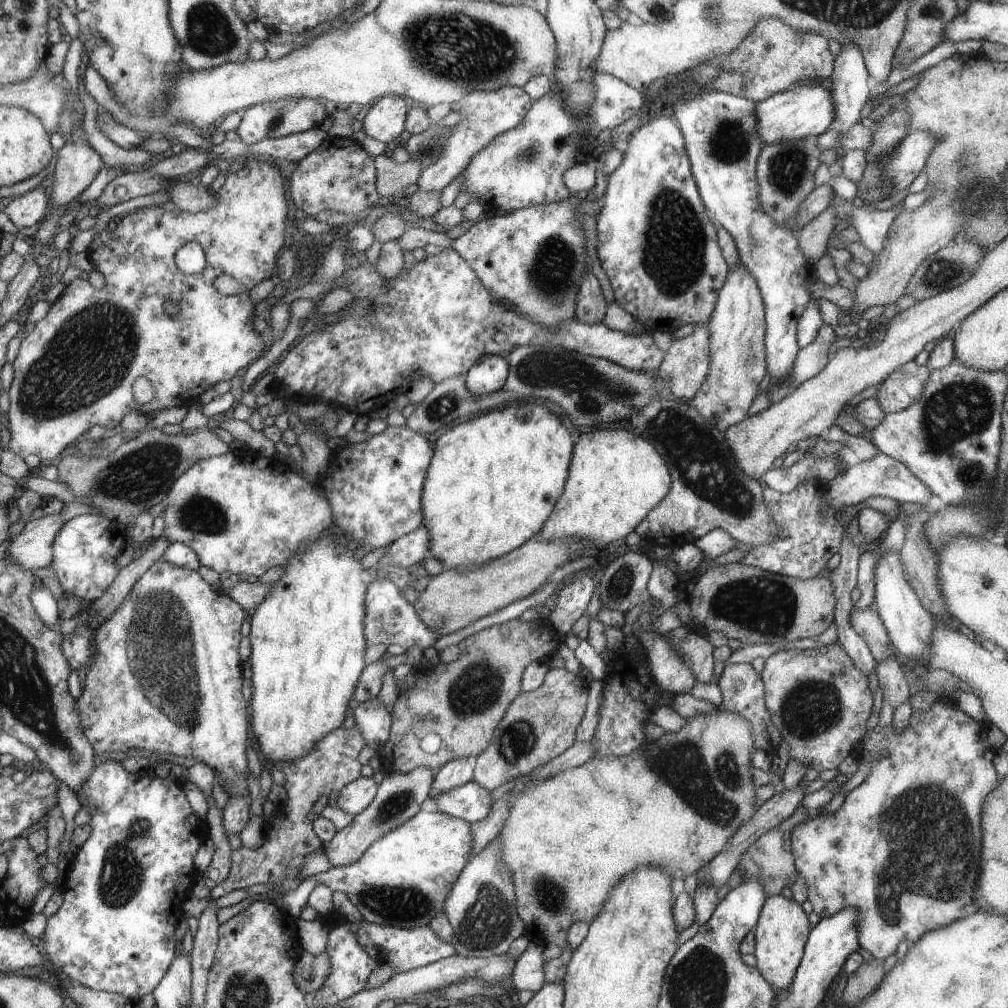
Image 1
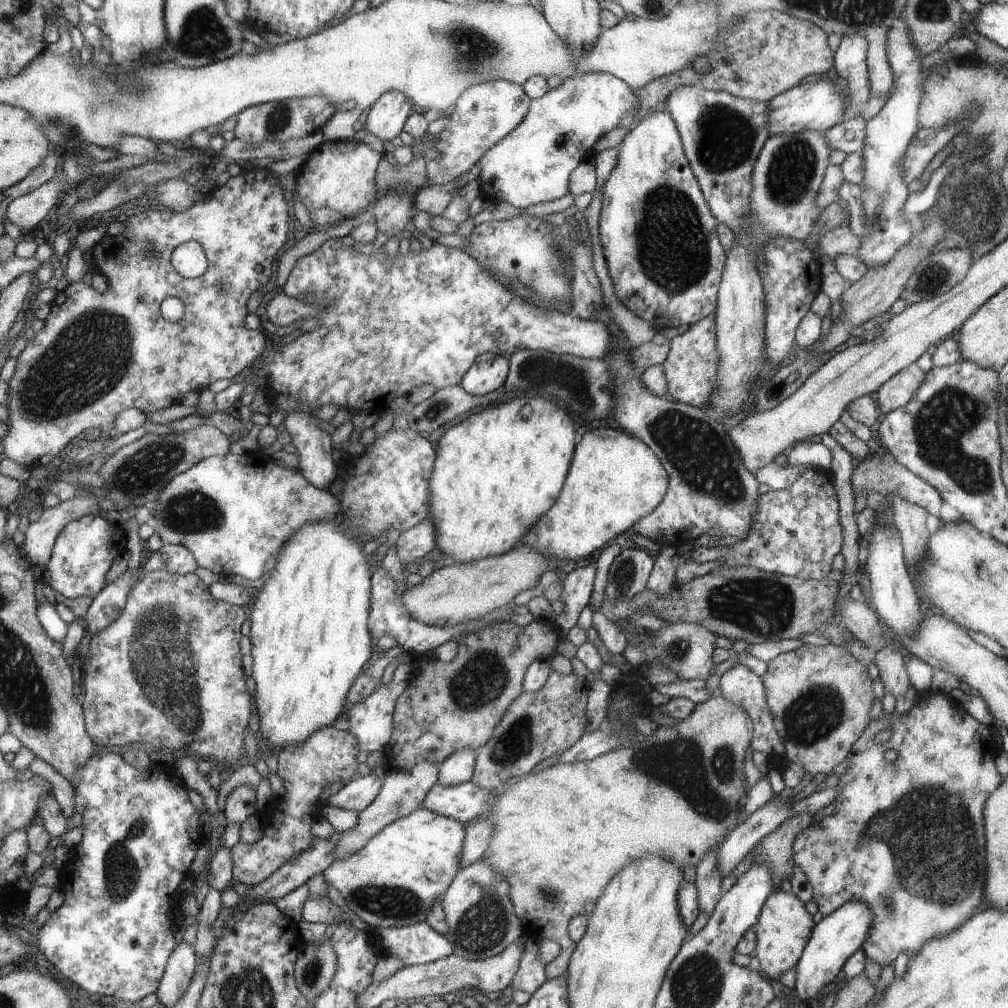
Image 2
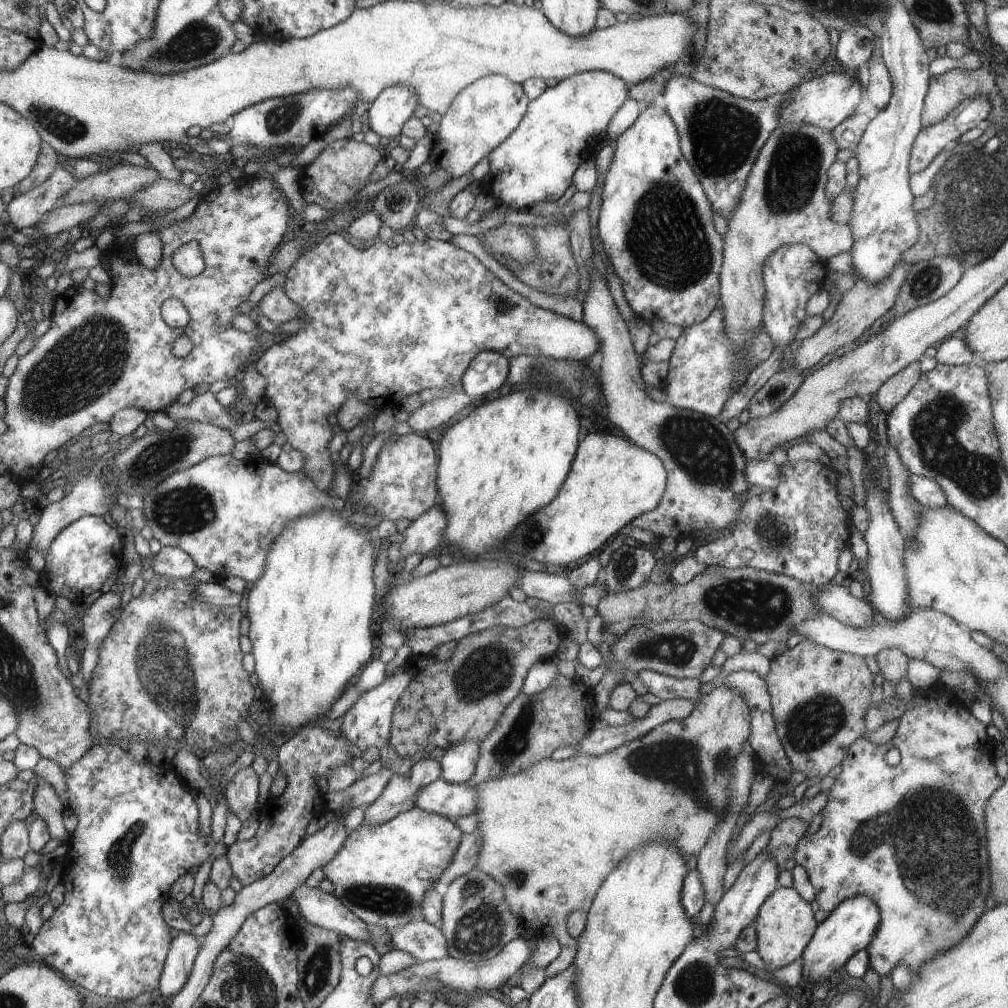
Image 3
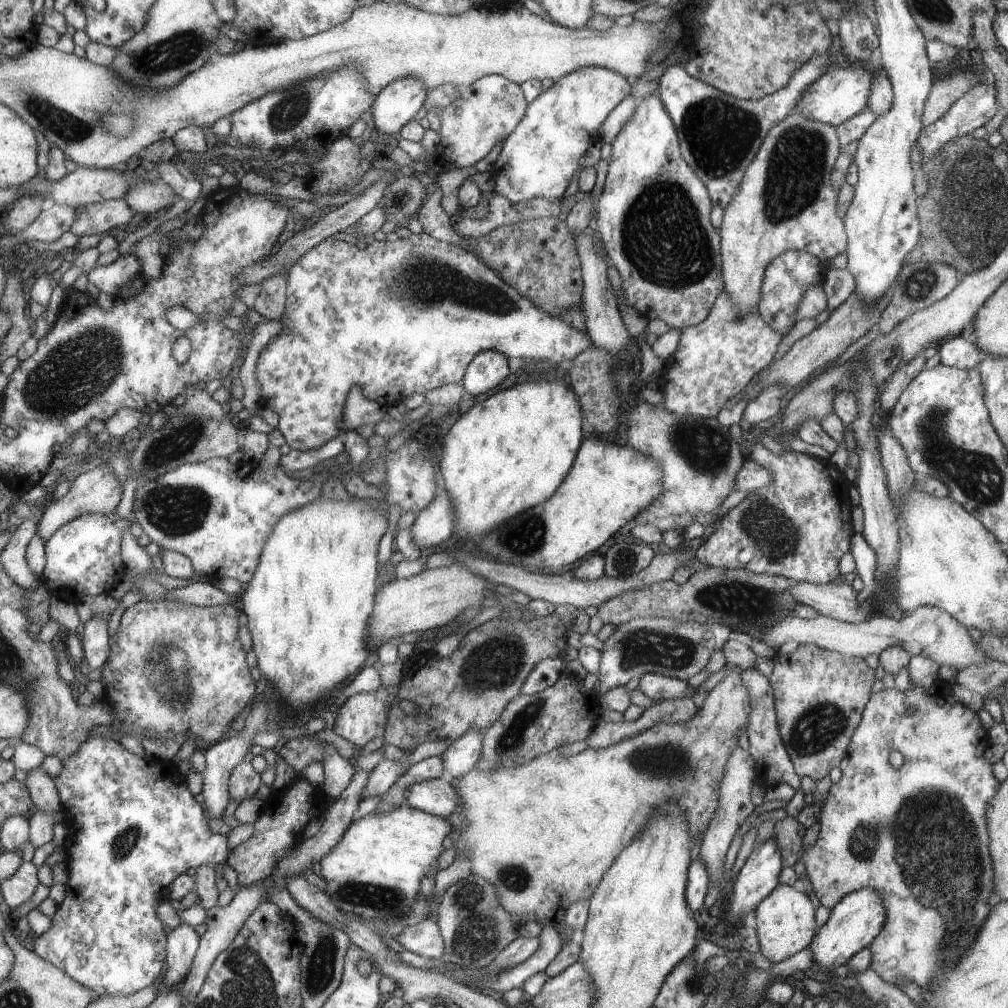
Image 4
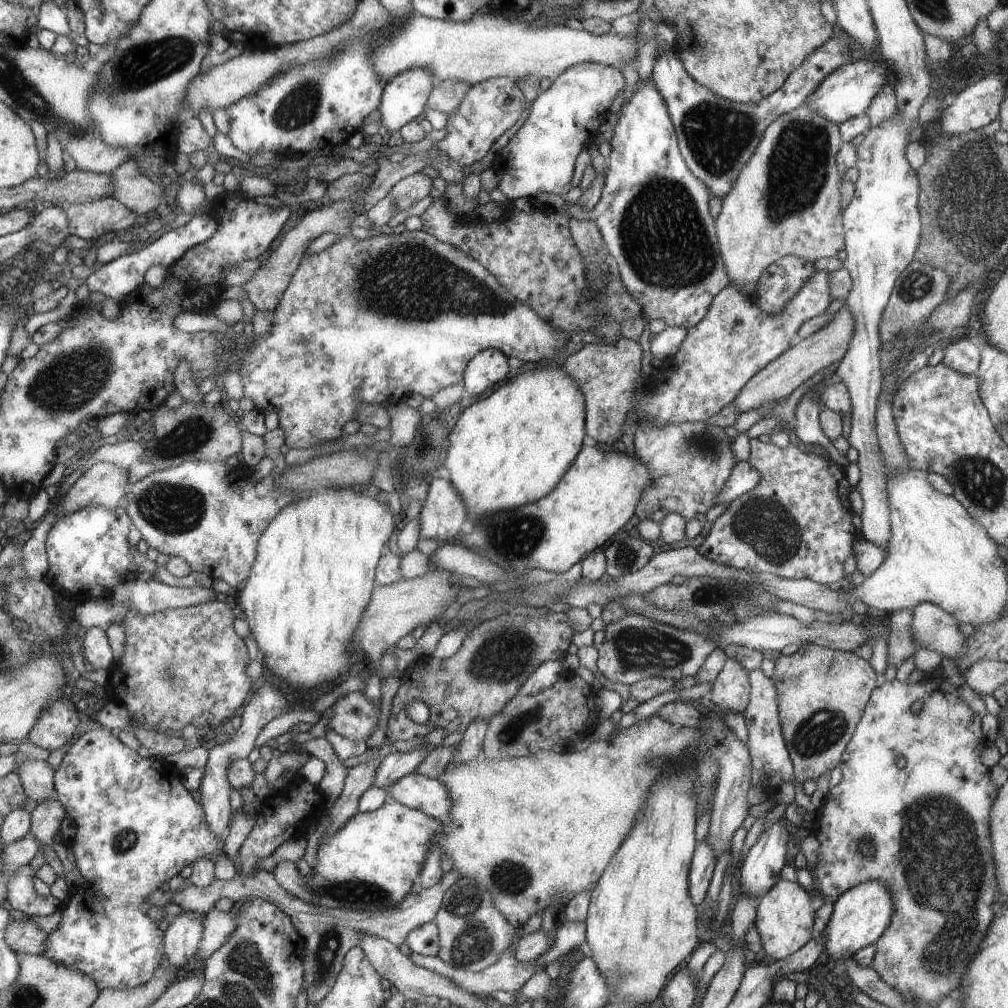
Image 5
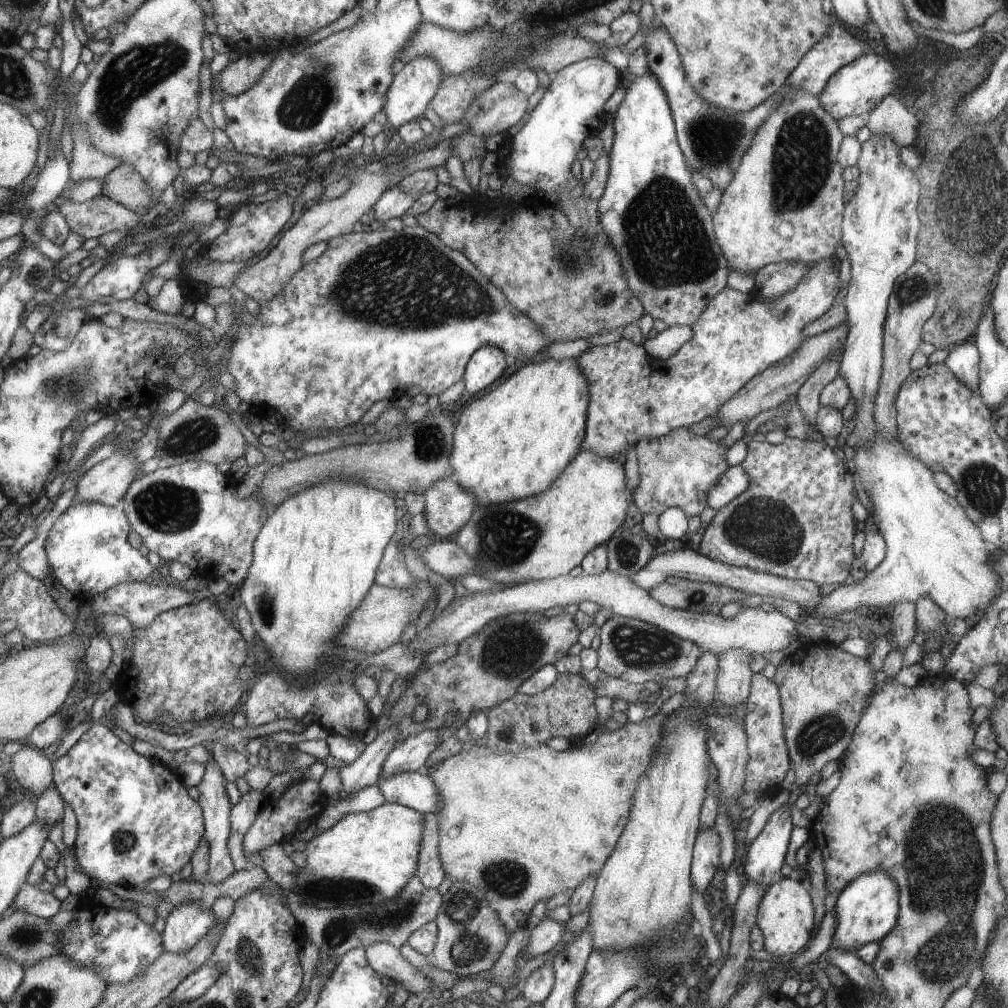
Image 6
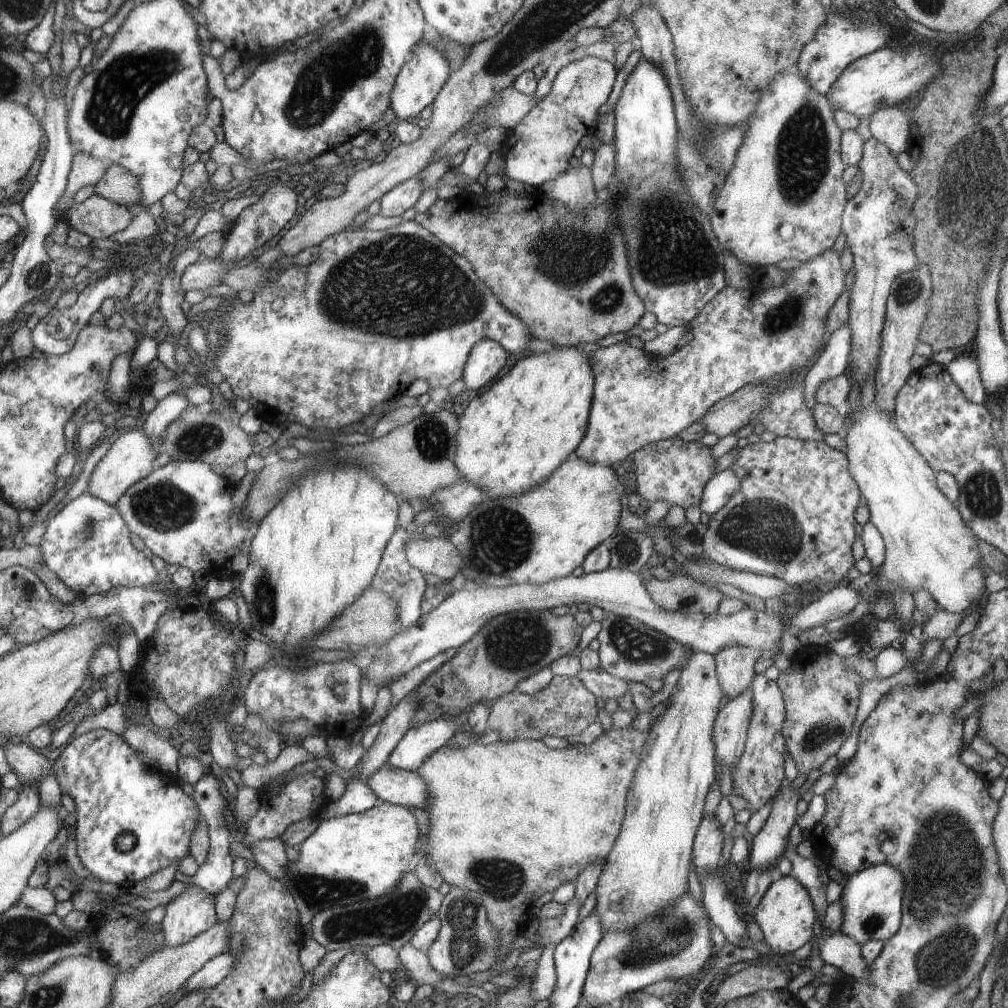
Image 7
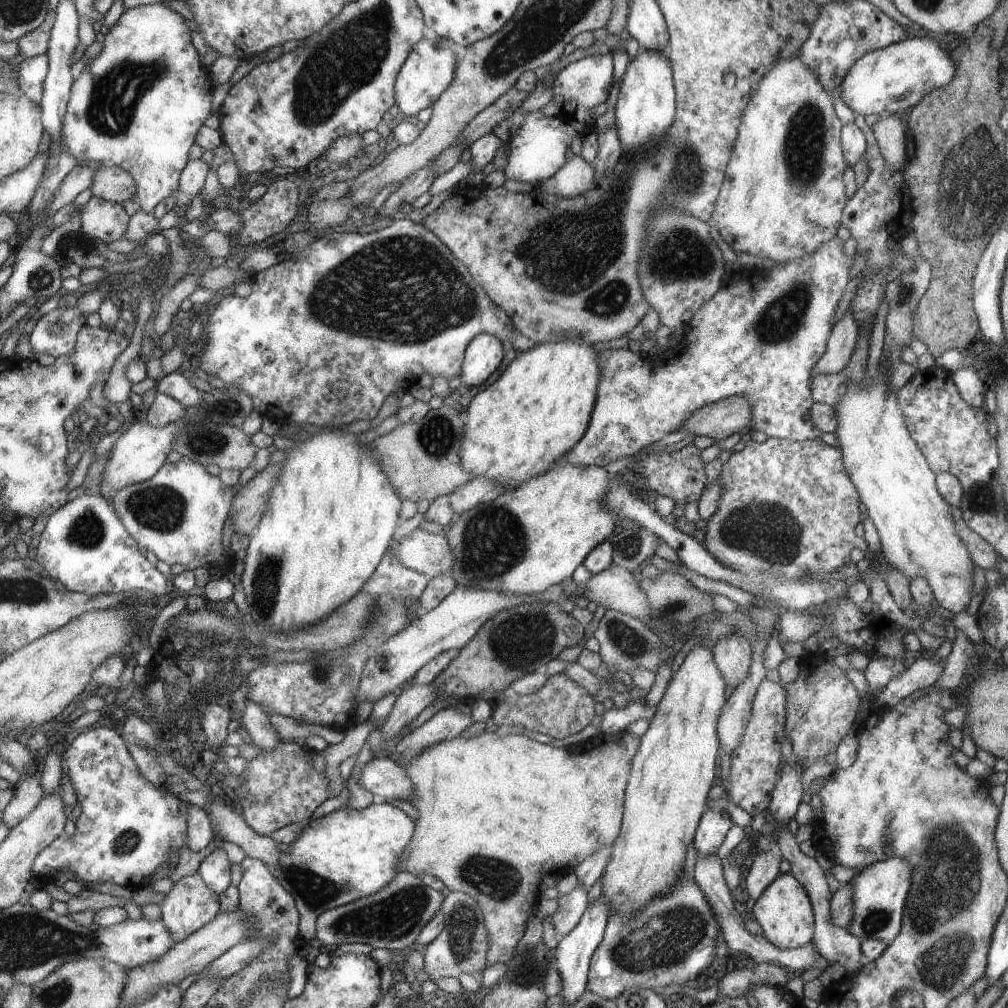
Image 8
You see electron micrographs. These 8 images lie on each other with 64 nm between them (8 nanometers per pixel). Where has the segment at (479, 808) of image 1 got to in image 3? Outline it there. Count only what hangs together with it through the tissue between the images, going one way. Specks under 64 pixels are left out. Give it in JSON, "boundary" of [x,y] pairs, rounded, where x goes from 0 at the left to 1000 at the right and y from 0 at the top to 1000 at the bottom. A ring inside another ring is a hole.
{"boundary":[[[435,773],[415,785],[412,800],[452,814],[456,810],[472,807],[474,793],[475,786],[464,776],[452,778]]]}

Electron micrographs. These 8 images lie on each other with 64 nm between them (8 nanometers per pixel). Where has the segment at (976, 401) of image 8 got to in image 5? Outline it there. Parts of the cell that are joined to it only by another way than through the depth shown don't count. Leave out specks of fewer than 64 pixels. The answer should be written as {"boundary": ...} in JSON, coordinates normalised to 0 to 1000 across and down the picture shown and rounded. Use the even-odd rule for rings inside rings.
{"boundary":[[[957,333],[937,341],[936,348],[935,360],[941,362],[947,368],[964,372],[970,367],[973,356],[971,343],[965,341]]]}

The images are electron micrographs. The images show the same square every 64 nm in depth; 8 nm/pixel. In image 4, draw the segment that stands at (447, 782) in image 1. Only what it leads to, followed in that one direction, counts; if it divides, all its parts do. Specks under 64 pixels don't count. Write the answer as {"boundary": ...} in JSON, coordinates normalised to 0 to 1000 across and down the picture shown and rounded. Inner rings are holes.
{"boundary":[[[464,725],[457,733],[451,734],[438,748],[439,772],[446,777],[457,773],[474,759],[479,743],[480,727]]]}

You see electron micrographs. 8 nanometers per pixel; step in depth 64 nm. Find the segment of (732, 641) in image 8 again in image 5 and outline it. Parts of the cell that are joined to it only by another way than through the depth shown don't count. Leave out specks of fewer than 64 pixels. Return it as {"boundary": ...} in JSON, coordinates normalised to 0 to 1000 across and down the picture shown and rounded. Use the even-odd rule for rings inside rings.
{"boundary":[[[721,653],[718,665],[708,675],[705,684],[704,692],[708,700],[714,705],[737,708],[743,700],[745,689],[743,665],[734,656]]]}

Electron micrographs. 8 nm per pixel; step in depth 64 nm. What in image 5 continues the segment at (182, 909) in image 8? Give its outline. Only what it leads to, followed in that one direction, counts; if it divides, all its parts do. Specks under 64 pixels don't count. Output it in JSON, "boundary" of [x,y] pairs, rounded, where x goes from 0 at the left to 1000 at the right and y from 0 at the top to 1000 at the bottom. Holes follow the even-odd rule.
{"boundary":[[[183,904],[181,909],[169,910],[165,923],[164,948],[174,961],[183,961],[189,951],[194,948],[202,928],[202,914],[195,910],[197,907]]]}

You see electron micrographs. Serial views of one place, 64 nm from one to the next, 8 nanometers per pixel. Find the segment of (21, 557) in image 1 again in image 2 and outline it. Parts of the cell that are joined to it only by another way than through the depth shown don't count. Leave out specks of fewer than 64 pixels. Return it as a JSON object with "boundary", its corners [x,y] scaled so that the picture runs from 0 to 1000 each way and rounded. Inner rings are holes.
{"boundary":[[[78,486],[71,496],[63,497],[56,503],[43,505],[42,511],[36,518],[31,518],[26,527],[25,535],[19,542],[22,554],[30,560],[42,564],[46,563],[52,554],[53,542],[57,532],[67,519],[79,515],[80,512],[89,511],[98,506],[98,495],[91,489]]]}

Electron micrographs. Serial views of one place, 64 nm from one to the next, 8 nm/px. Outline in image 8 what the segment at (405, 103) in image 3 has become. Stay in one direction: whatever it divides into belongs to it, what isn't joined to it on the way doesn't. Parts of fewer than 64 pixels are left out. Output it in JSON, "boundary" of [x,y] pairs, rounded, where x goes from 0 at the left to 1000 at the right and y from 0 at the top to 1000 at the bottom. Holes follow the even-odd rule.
{"boundary":[[[421,38],[413,44],[407,51],[406,58],[402,60],[402,63],[394,75],[392,99],[401,117],[412,119],[413,113],[433,102],[445,83],[449,81],[452,71],[450,68],[452,54],[446,46],[440,43],[440,40],[437,38],[436,42],[430,42]]]}

